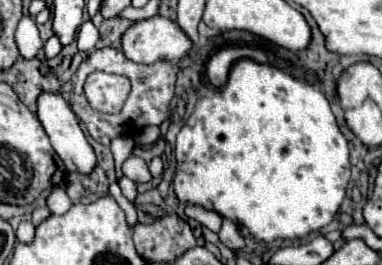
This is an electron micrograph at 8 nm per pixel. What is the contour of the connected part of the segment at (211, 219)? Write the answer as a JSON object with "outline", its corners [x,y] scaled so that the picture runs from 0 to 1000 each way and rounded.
{"outline":[[[487,770],[482,808],[487,808],[492,823],[518,830],[518,838],[524,838],[524,845],[534,845],[534,853],[555,853],[555,875],[571,875],[571,868],[576,868],[581,815],[576,815],[576,808],[565,808],[565,800],[550,800],[550,792],[529,785],[529,777],[503,777],[503,770]]]}

